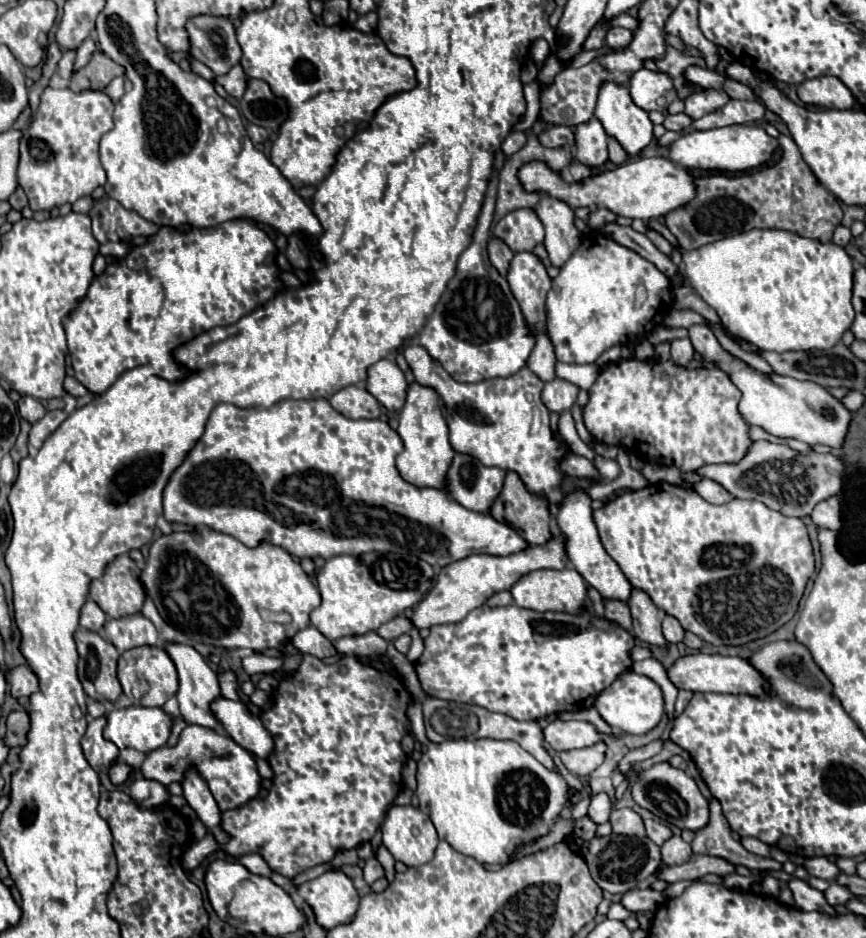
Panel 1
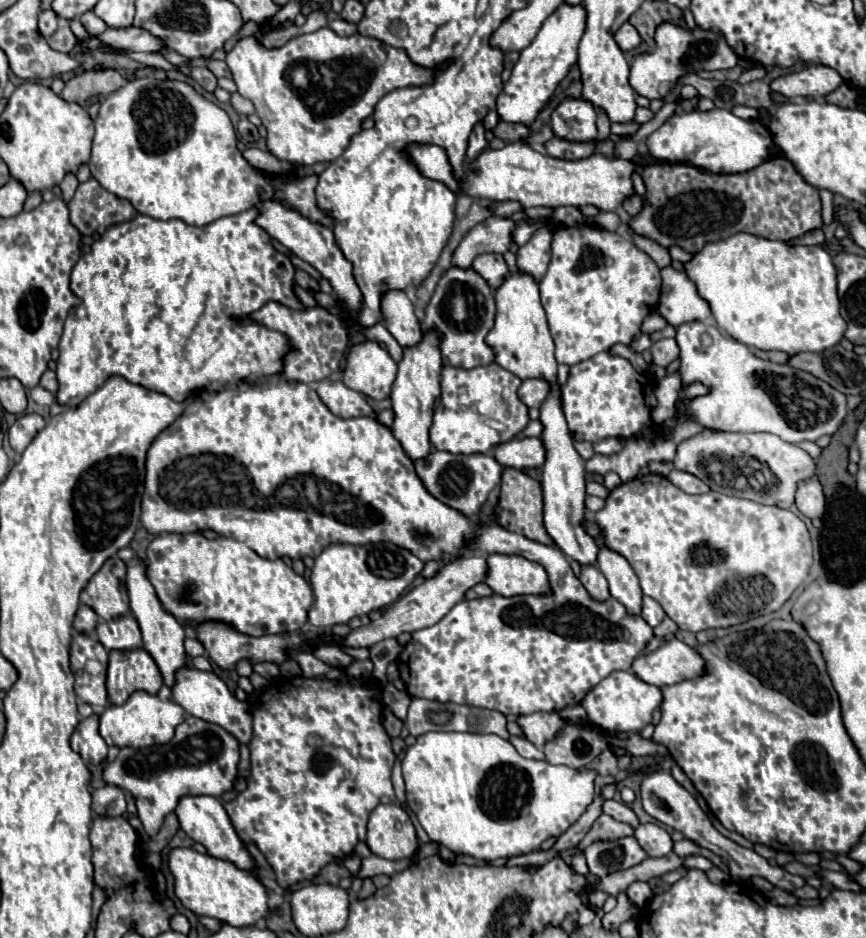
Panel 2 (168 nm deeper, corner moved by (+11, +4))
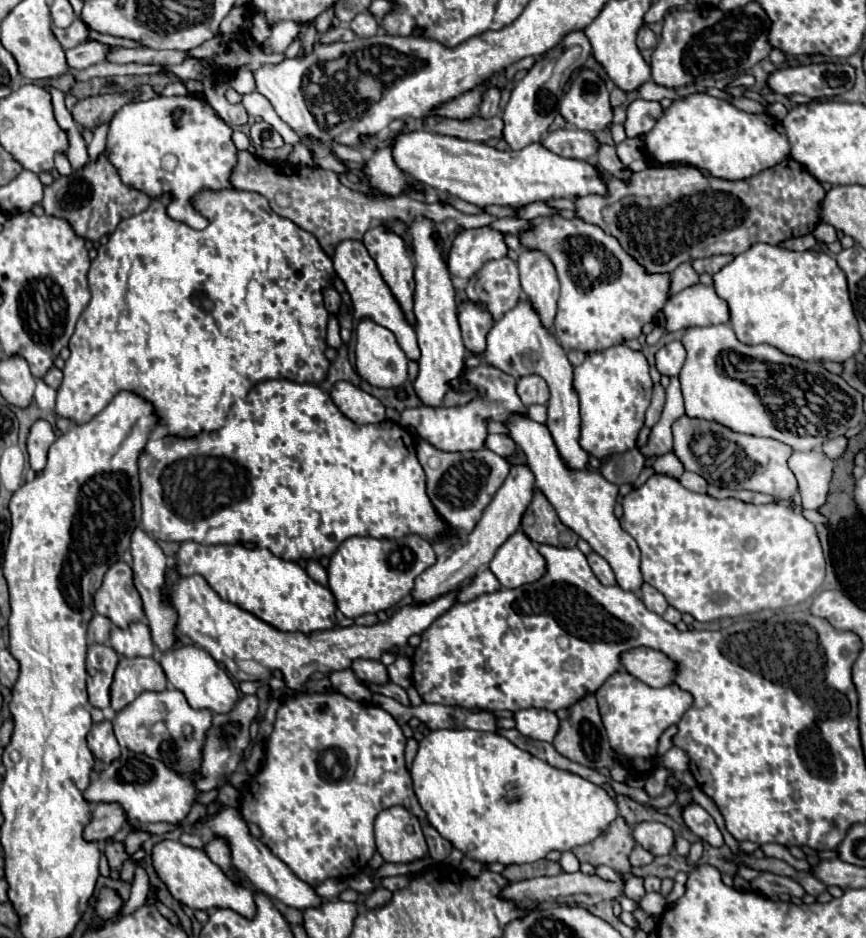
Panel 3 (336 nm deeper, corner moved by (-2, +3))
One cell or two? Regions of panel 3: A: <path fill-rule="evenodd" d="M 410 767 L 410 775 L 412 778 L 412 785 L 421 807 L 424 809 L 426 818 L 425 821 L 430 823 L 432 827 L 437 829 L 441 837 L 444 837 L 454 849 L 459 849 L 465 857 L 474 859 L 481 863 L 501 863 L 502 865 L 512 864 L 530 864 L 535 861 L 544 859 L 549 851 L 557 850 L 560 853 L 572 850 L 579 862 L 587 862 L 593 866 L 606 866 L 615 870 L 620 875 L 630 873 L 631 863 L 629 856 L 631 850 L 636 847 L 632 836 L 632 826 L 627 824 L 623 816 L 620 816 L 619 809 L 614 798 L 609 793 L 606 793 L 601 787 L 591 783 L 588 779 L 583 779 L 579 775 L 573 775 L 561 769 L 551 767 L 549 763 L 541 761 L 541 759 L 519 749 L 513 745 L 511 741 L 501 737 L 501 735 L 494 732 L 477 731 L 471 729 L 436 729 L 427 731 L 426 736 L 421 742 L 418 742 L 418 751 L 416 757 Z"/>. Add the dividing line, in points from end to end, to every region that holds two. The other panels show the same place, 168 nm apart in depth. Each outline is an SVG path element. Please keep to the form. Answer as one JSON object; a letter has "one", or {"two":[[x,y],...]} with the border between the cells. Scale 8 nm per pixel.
{"A":{"two":[[619,816],[594,839],[574,846],[571,849]]}}

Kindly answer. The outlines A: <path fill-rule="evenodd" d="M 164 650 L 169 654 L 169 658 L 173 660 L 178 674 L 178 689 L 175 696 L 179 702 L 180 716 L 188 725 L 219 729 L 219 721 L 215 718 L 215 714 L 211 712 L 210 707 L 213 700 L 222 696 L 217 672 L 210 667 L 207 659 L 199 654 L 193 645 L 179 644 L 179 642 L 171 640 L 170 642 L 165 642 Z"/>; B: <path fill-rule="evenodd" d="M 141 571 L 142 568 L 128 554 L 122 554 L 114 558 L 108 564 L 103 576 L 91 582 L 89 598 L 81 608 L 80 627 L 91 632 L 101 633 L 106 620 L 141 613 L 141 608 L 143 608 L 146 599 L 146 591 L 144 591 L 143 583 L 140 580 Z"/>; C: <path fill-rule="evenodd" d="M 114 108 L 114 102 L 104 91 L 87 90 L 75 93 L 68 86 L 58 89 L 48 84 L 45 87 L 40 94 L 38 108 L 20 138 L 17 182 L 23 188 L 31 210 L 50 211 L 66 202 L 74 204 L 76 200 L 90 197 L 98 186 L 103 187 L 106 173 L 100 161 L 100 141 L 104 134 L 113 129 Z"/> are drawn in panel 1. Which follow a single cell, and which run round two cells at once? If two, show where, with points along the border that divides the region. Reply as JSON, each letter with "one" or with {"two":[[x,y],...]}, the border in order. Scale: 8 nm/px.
{"A":"one","B":{"two":[[89,599],[92,599],[108,618]]},"C":"one"}

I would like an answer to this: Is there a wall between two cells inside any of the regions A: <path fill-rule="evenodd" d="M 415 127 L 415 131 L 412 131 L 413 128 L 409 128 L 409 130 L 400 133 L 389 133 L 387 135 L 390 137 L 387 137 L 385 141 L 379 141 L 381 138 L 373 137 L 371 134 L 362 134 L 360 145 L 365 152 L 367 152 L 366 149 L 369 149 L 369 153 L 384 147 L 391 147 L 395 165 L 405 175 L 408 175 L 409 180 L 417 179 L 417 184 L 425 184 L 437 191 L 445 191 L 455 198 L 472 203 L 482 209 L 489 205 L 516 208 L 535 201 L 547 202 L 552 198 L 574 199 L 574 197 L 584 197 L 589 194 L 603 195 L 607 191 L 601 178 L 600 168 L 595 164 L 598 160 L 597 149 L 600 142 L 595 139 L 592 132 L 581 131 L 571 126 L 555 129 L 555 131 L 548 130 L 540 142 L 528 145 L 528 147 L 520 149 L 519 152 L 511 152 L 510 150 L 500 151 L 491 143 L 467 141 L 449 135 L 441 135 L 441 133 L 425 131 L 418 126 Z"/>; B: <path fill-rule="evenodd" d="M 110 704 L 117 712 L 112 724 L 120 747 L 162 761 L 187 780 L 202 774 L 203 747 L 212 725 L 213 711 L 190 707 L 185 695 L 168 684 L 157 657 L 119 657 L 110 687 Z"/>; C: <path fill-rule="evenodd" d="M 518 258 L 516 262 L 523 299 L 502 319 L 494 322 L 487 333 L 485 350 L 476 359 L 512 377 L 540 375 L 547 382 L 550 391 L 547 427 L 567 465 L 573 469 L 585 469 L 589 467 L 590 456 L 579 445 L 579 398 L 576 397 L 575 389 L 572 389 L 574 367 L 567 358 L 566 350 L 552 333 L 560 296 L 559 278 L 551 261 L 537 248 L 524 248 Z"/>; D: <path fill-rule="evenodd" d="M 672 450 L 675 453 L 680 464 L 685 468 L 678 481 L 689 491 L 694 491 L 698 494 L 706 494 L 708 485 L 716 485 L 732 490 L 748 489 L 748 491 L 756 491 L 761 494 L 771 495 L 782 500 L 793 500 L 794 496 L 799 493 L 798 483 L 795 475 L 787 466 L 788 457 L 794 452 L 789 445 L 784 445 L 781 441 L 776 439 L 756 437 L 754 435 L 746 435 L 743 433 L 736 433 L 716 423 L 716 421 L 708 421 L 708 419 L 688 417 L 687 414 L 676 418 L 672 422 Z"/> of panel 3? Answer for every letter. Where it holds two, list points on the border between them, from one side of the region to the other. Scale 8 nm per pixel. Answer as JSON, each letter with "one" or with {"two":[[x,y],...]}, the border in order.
{"A":{"two":[[539,142],[560,156],[587,160],[594,164]]},"B":{"two":[[169,685],[158,691],[143,690],[130,703],[117,712]]},"C":{"two":[[523,298],[525,297],[528,300],[540,322],[551,330]]},"D":{"two":[[685,471],[691,470],[696,472],[708,484]]}}

